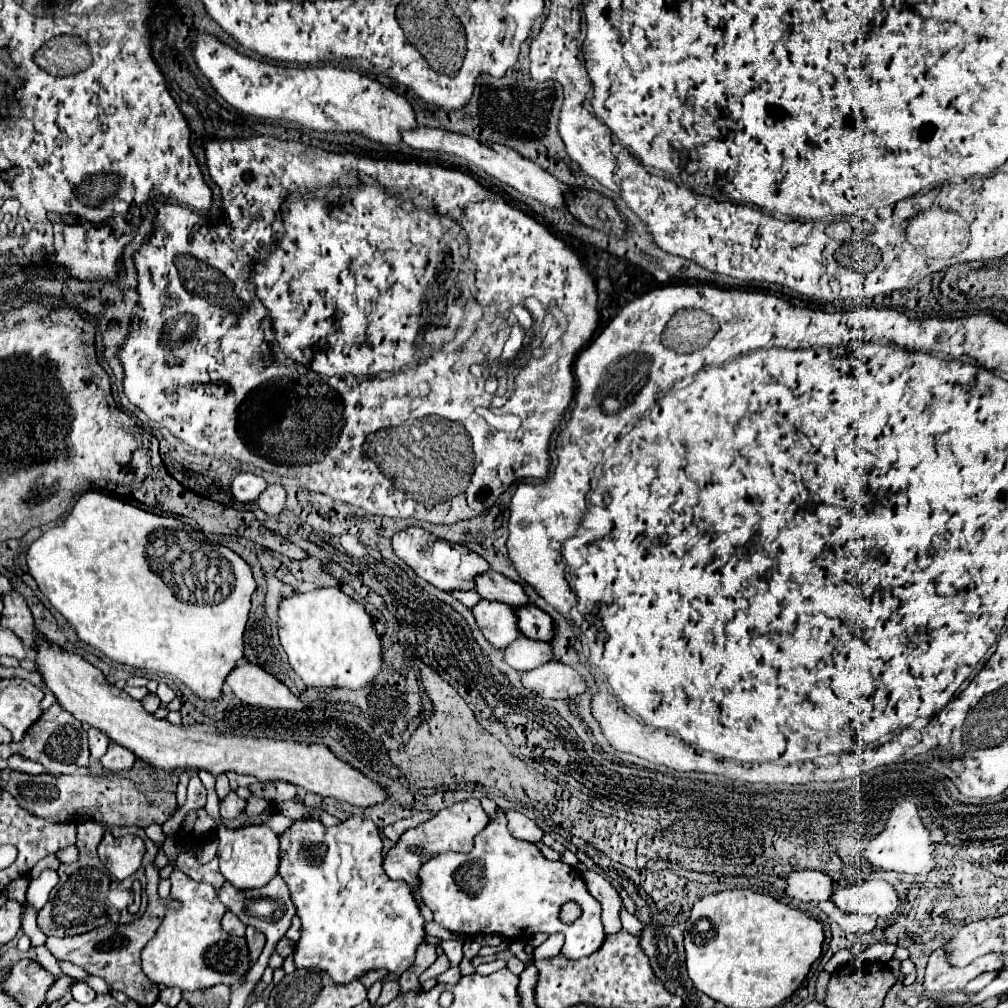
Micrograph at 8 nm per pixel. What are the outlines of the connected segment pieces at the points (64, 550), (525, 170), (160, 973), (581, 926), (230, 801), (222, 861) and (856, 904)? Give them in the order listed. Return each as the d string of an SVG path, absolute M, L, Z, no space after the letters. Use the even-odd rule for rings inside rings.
M85 493L81 495L81 499L75 503L75 507L71 509L71 515L65 519L65 523L45 531L27 551L27 565L29 565L29 573L33 575L33 579L37 581L41 593L51 601L51 605L69 621L69 625L75 627L77 631L77 637L85 643L85 645L91 645L95 649L99 649L105 657L117 661L117 663L123 663L123 665L129 665L129 667L135 667L137 669L147 669L151 671L157 671L162 673L169 673L173 677L177 677L179 681L183 681L197 697L201 699L207 699L207 701L217 701L223 693L223 683L225 683L225 677L237 667L237 661L245 657L245 643L243 643L243 633L245 633L245 625L247 625L247 619L249 619L249 611L251 611L251 597L257 589L255 585L255 579L253 579L253 573L251 573L251 567L237 555L233 553L231 549L222 546L220 550L220 556L227 559L231 565L233 565L233 575L235 575L235 581L233 581L233 591L231 595L217 603L217 605L197 605L197 603L189 603L189 601L177 601L177 595L173 593L173 589L151 569L149 565L149 557L147 557L147 545L151 543L151 537L155 531L169 531L169 529L185 529L192 533L194 529L189 525L183 525L179 519L175 517L165 517L165 515L155 515L155 513L149 513L145 509L139 509L139 507L133 507L125 501L119 501L119 499L113 499L109 495L103 495L103 493Z
M423 125L411 133L401 133L401 135L403 135L403 141L409 147L413 147L415 151L431 151L431 153L443 151L443 153L461 157L461 159L477 165L479 169L483 169L487 175L513 187L515 191L519 191L525 197L531 197L531 199L535 199L547 207L553 207L553 209L567 209L565 193L573 193L573 189L567 187L565 183L557 181L551 173L543 171L539 165L535 165L533 161L527 161L525 157L521 157L517 151L513 151L509 147L503 147L497 143L479 143L479 141L473 141L471 137L461 137L457 133L449 133L443 129L429 129Z
M173 869L169 881L171 897L181 901L181 909L165 915L161 929L157 929L155 937L143 949L143 973L155 983L179 987L181 991L209 989L219 983L229 987L241 985L251 967L249 949L245 945L245 937L233 937L221 929L221 917L227 909L217 899L215 887L195 881L179 869Z
M497 809L495 817L489 821L489 825L475 837L475 849L471 853L441 853L433 859L429 859L421 871L421 897L425 905L433 911L435 921L453 931L453 933L465 933L465 935L501 935L507 939L519 939L529 941L535 933L563 933L565 945L563 955L567 959L583 959L595 953L603 941L603 923L601 923L601 905L599 901L589 895L585 889L585 881L577 877L575 869L563 861L549 861L535 843L521 841L513 837L507 829L507 817L503 809ZM569 901L577 903L581 907L581 915L573 923L563 923L559 919L561 907Z
M231 791L223 801L220 801L220 814L229 820L235 819L246 807L247 802L241 799L235 791ZM223 807L229 807L223 811Z
M249 825L245 829L227 829L219 826L216 837L219 840L219 869L233 887L263 887L277 875L279 839L267 825Z
M863 881L855 887L841 887L831 901L847 913L863 913L873 917L887 917L899 907L895 889L887 881Z

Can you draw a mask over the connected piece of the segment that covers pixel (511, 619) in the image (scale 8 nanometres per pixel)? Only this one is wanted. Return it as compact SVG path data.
M483 599L479 605L473 607L473 615L487 641L495 647L505 649L505 645L511 645L517 637L521 637L521 631L517 629L515 609L505 603Z

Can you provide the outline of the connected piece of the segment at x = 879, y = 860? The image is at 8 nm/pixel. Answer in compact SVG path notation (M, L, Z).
M907 797L891 809L883 831L867 841L865 859L873 867L881 867L887 871L901 871L901 873L929 873L935 867L933 841L917 815L917 807Z

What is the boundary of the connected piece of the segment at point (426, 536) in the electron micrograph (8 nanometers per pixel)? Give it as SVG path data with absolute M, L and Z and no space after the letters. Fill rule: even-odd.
M407 527L407 529L399 531L393 537L393 551L419 577L423 577L427 583L431 583L443 591L453 591L453 589L471 591L473 589L473 577L477 577L477 573L487 573L491 569L489 563L479 553L465 549L463 545L449 545L447 541L433 537L431 533L427 533L421 527Z

